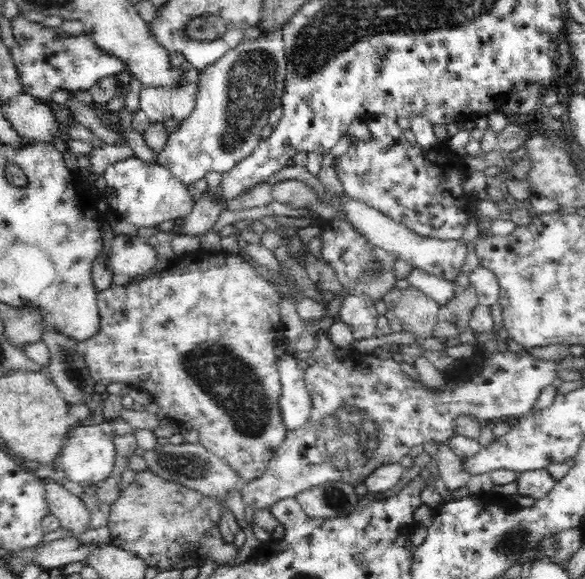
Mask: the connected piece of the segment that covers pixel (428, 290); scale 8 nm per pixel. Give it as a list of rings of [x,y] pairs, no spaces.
[[[414,268],[405,279],[408,281],[409,286],[424,292],[441,307],[445,306],[449,300],[455,298],[459,289],[457,281],[441,279],[441,277],[431,275],[419,268]]]

